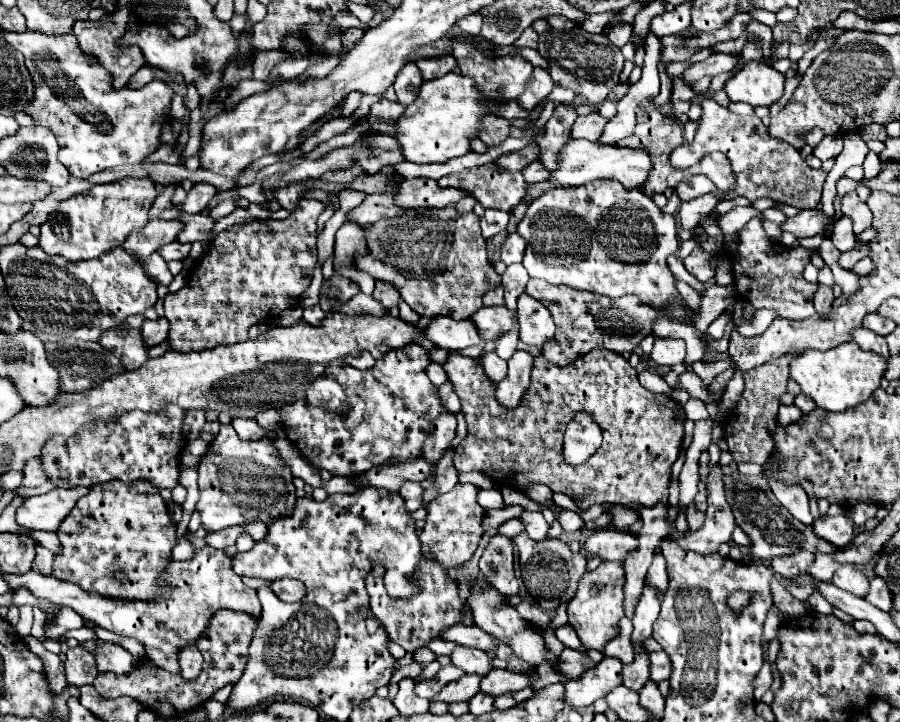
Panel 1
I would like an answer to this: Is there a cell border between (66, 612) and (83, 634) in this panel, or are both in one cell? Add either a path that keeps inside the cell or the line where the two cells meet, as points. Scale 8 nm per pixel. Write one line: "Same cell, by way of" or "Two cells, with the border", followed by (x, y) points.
Two cells, with the border (59, 642), (66, 632), (69, 632), (74, 629), (79, 629), (85, 626)

